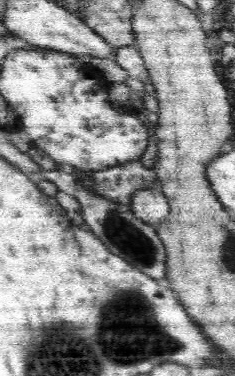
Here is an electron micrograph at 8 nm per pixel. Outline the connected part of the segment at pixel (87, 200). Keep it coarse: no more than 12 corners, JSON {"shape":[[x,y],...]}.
{"shape":[[41,170],[81,204],[84,222],[113,254],[166,278],[164,244],[130,206],[96,196],[73,173]]}

